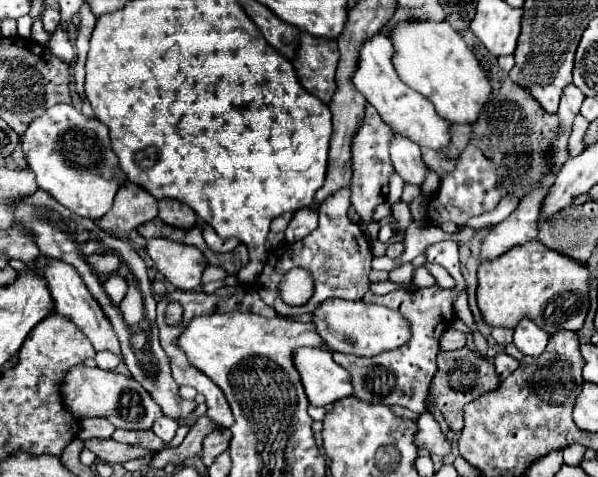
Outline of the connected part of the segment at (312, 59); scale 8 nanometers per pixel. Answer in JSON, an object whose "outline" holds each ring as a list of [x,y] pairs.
{"outline":[[[306,33],[300,37],[292,57],[292,65],[302,87],[324,103],[330,103],[336,89],[334,73],[338,57],[340,53],[334,39],[312,39],[312,35]]]}

